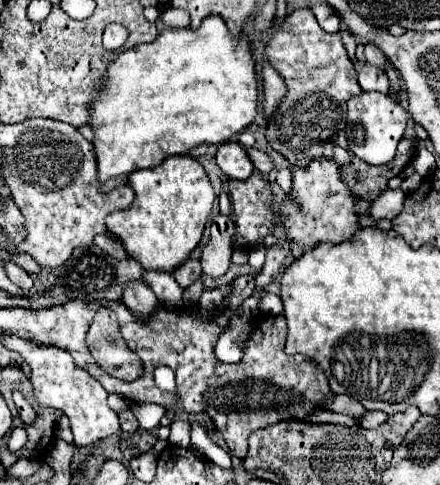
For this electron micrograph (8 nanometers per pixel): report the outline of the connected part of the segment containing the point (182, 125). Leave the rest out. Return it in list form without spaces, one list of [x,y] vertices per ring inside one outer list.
[[[209,15],[203,19],[201,27],[197,31],[191,31],[191,29],[165,29],[155,41],[151,43],[145,43],[145,45],[137,45],[137,47],[131,47],[127,51],[123,51],[115,61],[111,61],[107,65],[107,73],[105,73],[105,85],[103,89],[99,91],[97,99],[93,101],[91,109],[89,109],[89,125],[93,129],[93,147],[95,147],[95,155],[97,155],[97,177],[99,177],[99,189],[103,189],[103,185],[109,181],[109,179],[115,179],[115,177],[127,177],[131,175],[133,171],[139,171],[139,169],[149,169],[149,167],[155,167],[159,161],[163,161],[163,157],[167,155],[183,155],[187,153],[191,147],[199,145],[199,143],[223,143],[227,141],[229,137],[233,137],[235,133],[239,133],[241,129],[245,129],[253,119],[255,119],[255,113],[257,113],[257,79],[255,79],[255,63],[251,59],[251,53],[249,53],[249,41],[241,35],[239,39],[233,39],[231,33],[227,31],[227,25],[221,21],[219,15]]]

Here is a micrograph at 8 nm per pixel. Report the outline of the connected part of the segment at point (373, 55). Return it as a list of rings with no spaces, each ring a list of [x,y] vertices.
[[[367,43],[367,45],[365,45],[365,57],[367,57],[367,61],[369,61],[371,65],[385,69],[387,57],[385,57],[385,55],[383,55],[383,51],[379,51],[375,45],[371,45],[371,43]]]

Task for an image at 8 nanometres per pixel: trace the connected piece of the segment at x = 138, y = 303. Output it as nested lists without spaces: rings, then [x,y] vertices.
[[[129,281],[123,287],[123,303],[127,303],[135,317],[147,317],[147,313],[151,313],[159,301],[145,281]]]

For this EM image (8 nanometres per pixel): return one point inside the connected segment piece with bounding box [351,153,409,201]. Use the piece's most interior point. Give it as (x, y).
(372, 180)

